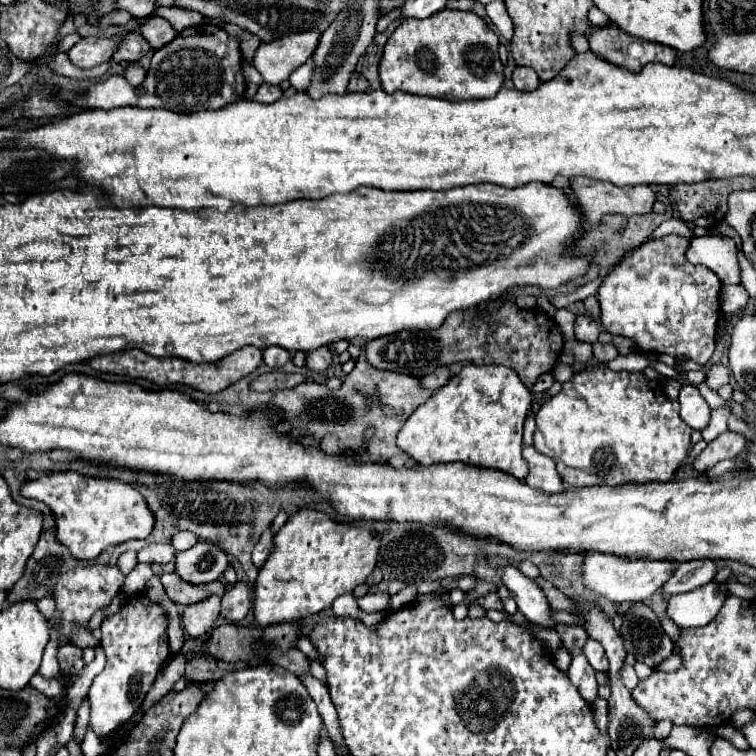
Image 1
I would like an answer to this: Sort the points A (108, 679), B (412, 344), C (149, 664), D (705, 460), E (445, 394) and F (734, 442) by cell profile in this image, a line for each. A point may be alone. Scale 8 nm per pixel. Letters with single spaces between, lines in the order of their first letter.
A C
B
D F
E

